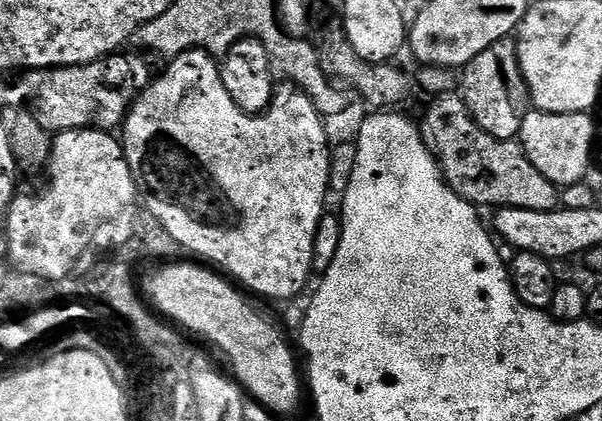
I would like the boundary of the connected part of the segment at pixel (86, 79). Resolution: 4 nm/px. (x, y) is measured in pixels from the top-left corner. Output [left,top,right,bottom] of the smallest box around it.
[19,53,137,133]

